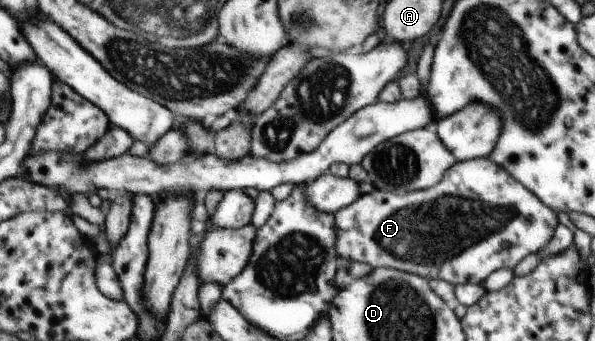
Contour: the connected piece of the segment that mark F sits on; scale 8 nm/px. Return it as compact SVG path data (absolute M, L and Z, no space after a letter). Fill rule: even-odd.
M489 157L457 161L446 170L442 180L430 188L406 194L378 189L364 193L358 201L338 210L334 216L340 261L346 258L372 267L406 270L425 279L441 280L454 286L479 285L500 268L513 269L526 256L542 250L552 240L552 234L559 225L556 211Z

